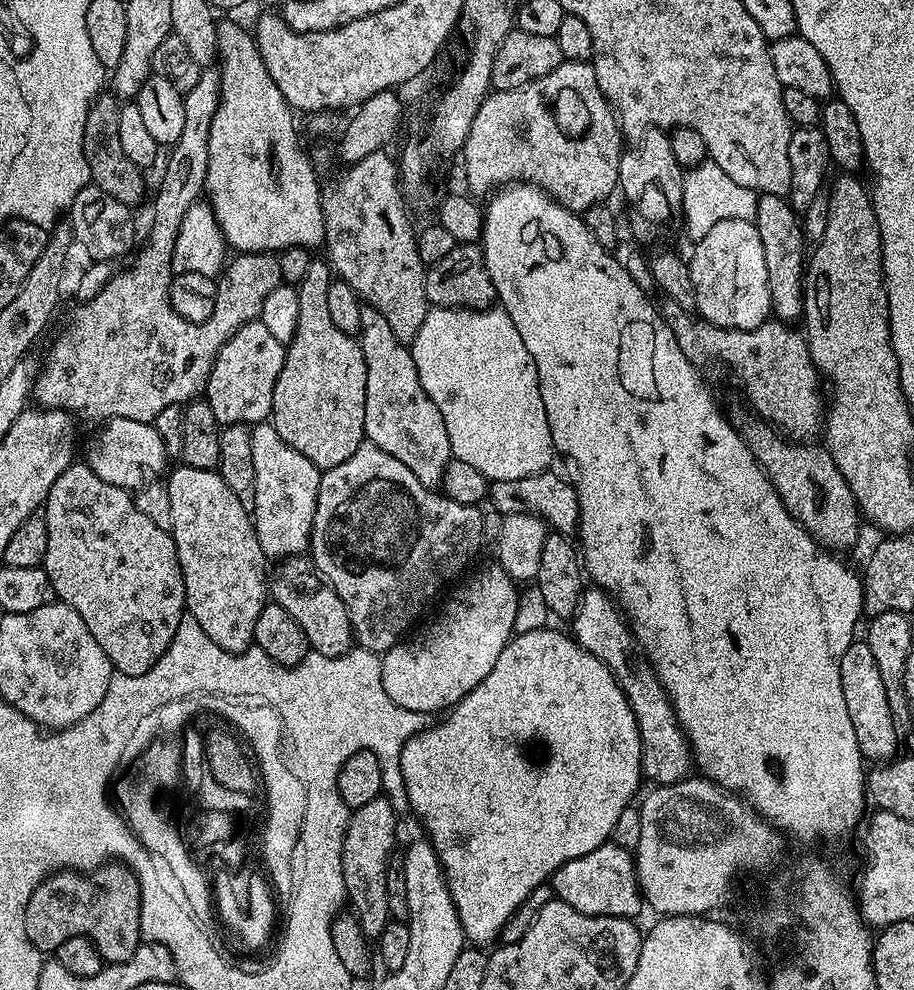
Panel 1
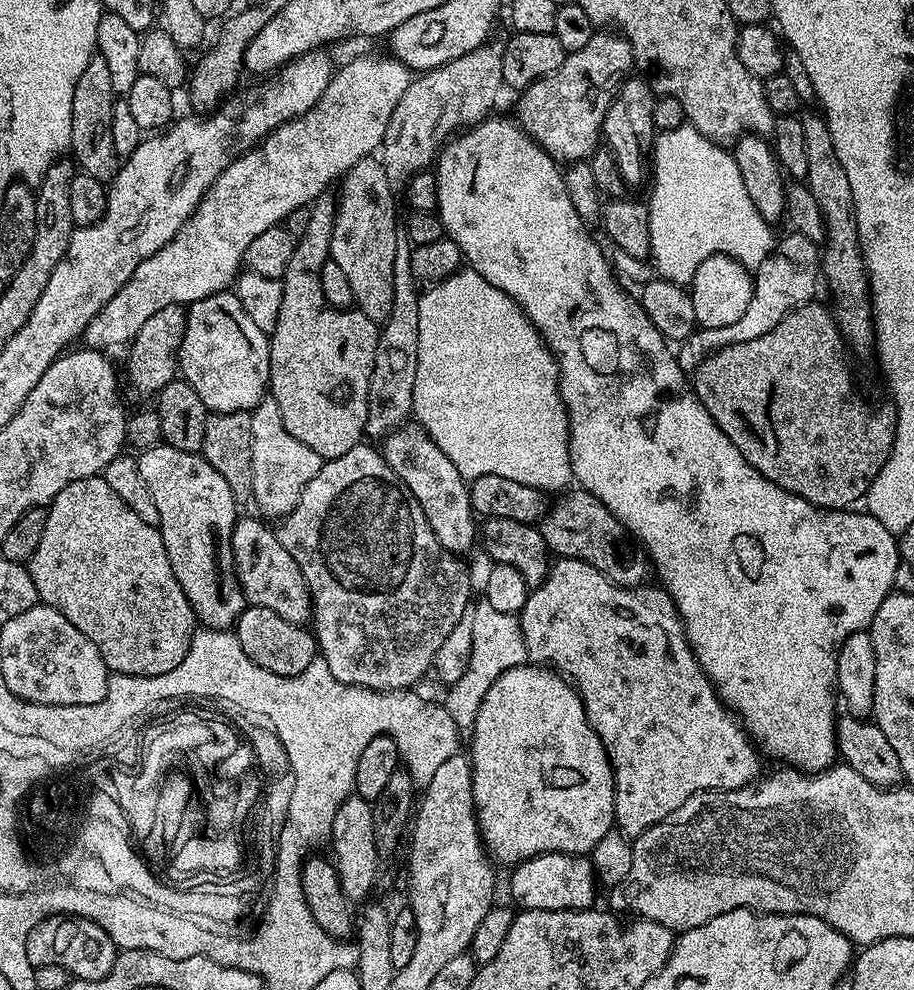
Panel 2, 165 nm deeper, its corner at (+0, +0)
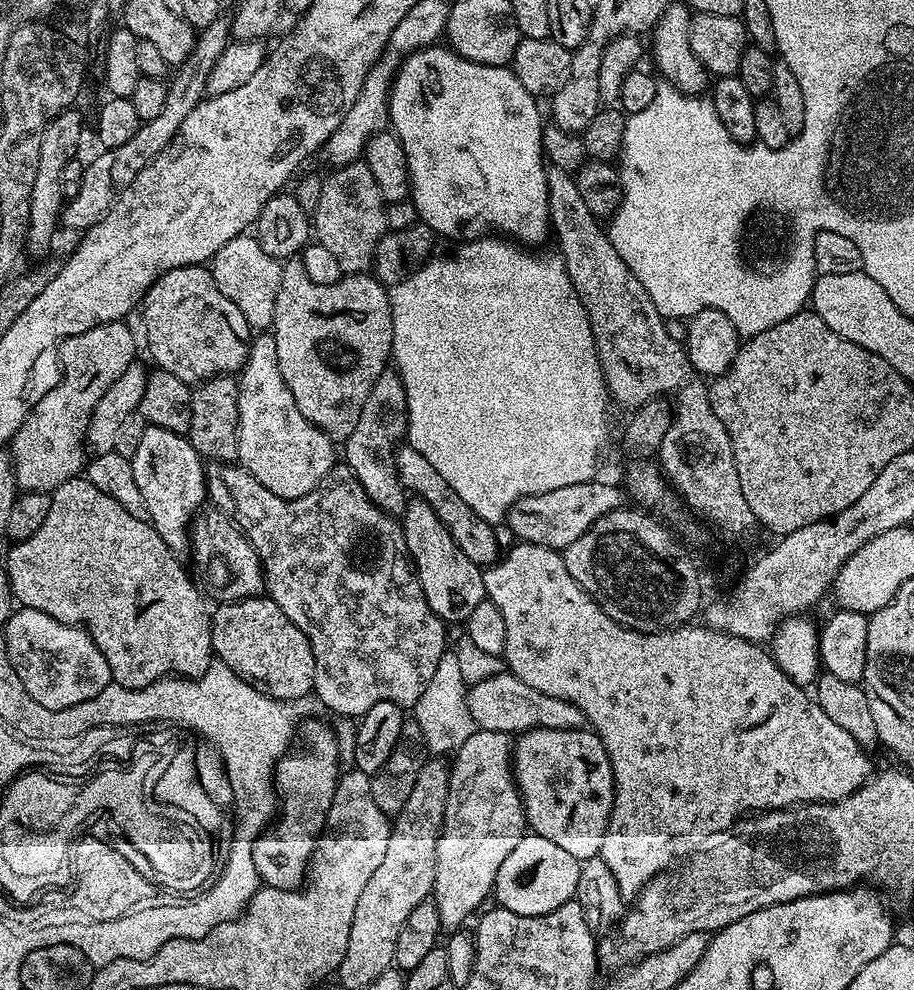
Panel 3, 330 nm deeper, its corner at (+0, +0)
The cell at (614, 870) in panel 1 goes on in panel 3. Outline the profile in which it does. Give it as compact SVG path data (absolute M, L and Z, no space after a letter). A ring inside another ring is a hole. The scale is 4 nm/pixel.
M526 834L509 856L498 866L498 878L494 889L497 905L519 916L541 916L558 910L558 906L571 904L576 899L580 861L576 860L562 846L554 846L550 838Z

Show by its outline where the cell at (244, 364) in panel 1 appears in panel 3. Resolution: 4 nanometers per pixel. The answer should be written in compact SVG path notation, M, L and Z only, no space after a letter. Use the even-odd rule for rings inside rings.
M187 264L181 268L170 270L159 276L144 295L144 336L148 339L148 352L152 355L153 365L167 372L174 373L182 382L195 386L205 380L213 380L216 376L239 373L248 358L248 350L252 347L254 329L242 318L242 310L218 290L212 277L211 267L204 264Z

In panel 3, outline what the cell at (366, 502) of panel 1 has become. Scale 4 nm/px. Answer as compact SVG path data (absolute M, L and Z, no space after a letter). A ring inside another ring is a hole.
M212 462L207 465L206 479L208 482L207 499L212 500L219 511L231 516L232 520L240 527L240 533L254 546L254 550L260 559L260 566L264 570L264 582L267 595L280 607L282 614L306 634L310 642L310 650L314 650L314 696L317 696L326 707L340 716L353 716L359 718L370 710L370 706L378 706L378 702L394 702L401 706L415 706L418 698L422 698L422 690L434 678L434 670L438 670L438 662L446 651L444 645L444 631L446 625L443 620L430 610L426 598L420 589L420 583L416 581L416 573L412 567L412 561L408 559L408 548L404 545L404 530L401 521L395 516L388 515L362 490L358 478L347 466L334 466L322 478L322 482L310 494L306 494L297 500L278 498L278 494L270 494L262 482L258 482L244 468L236 462Z

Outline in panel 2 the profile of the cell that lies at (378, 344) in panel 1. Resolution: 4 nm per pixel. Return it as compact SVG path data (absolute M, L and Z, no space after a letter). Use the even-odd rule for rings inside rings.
M415 422L401 424L389 436L383 437L382 444L384 461L408 487L418 506L422 506L422 514L426 514L426 522L430 522L434 538L438 538L447 552L465 554L470 551L472 543L475 545L478 540L478 517L472 511L468 484L464 476L458 474L458 466L438 450L428 431Z

